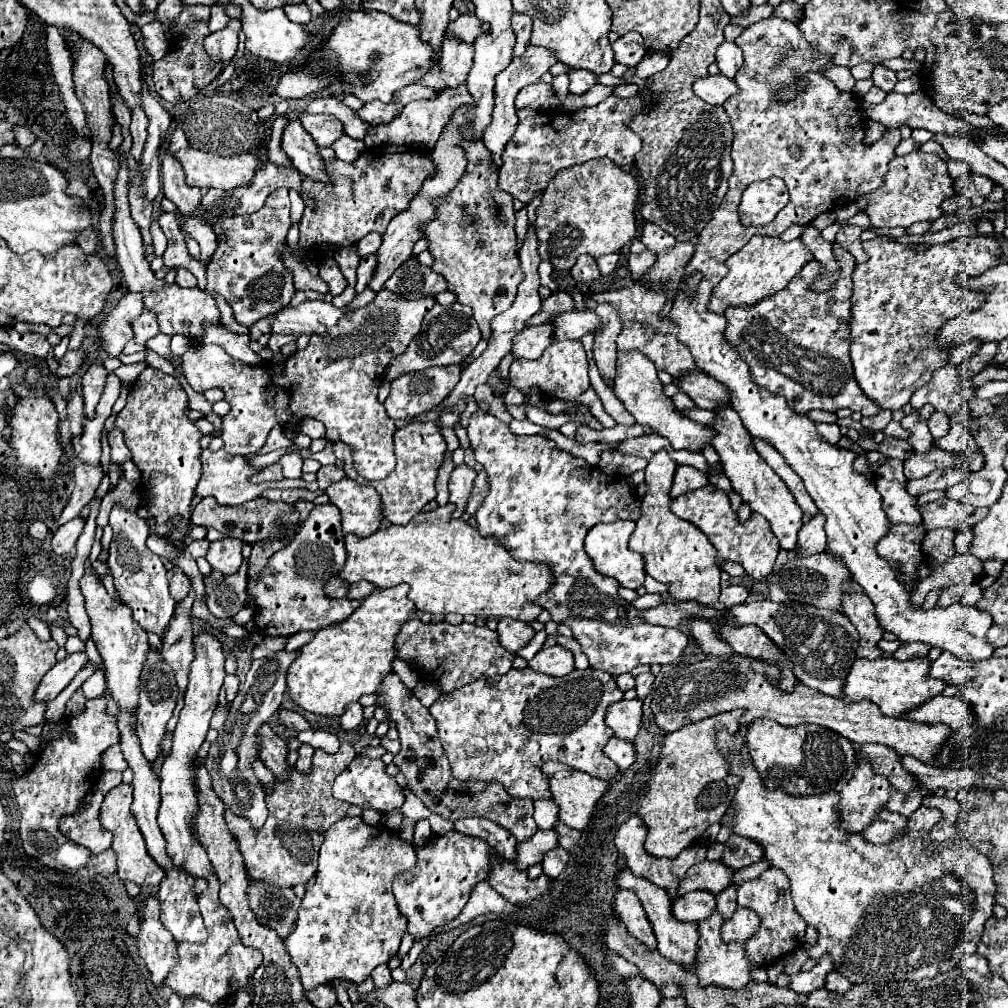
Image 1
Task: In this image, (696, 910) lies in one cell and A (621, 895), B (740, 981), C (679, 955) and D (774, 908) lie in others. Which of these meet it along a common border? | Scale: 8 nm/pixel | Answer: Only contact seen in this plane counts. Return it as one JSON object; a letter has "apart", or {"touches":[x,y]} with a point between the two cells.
{"A":"apart","B":{"touches":[707,916]},"C":{"touches":[676,918]},"D":"apart"}

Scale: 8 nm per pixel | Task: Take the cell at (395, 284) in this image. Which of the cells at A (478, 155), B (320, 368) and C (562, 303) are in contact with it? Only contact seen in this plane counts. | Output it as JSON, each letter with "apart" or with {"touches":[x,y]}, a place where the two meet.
{"A":{"touches":[441,275]},"B":{"touches":[406,297]},"C":"apart"}

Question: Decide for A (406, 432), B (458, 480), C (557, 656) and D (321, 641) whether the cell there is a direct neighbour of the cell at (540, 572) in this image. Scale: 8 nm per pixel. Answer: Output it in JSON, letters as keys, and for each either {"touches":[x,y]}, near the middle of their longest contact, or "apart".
{"A":{"touches":[409,520]},"B":{"touches":[452,511]},"C":"apart","D":{"touches":[408,594]}}

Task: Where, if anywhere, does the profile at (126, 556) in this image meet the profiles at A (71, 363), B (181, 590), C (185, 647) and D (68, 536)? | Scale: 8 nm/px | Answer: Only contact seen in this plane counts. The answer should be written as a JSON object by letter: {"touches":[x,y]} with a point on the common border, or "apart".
{"A":"apart","B":{"touches":[168,582]},"C":{"touches":[171,618]},"D":"apart"}

